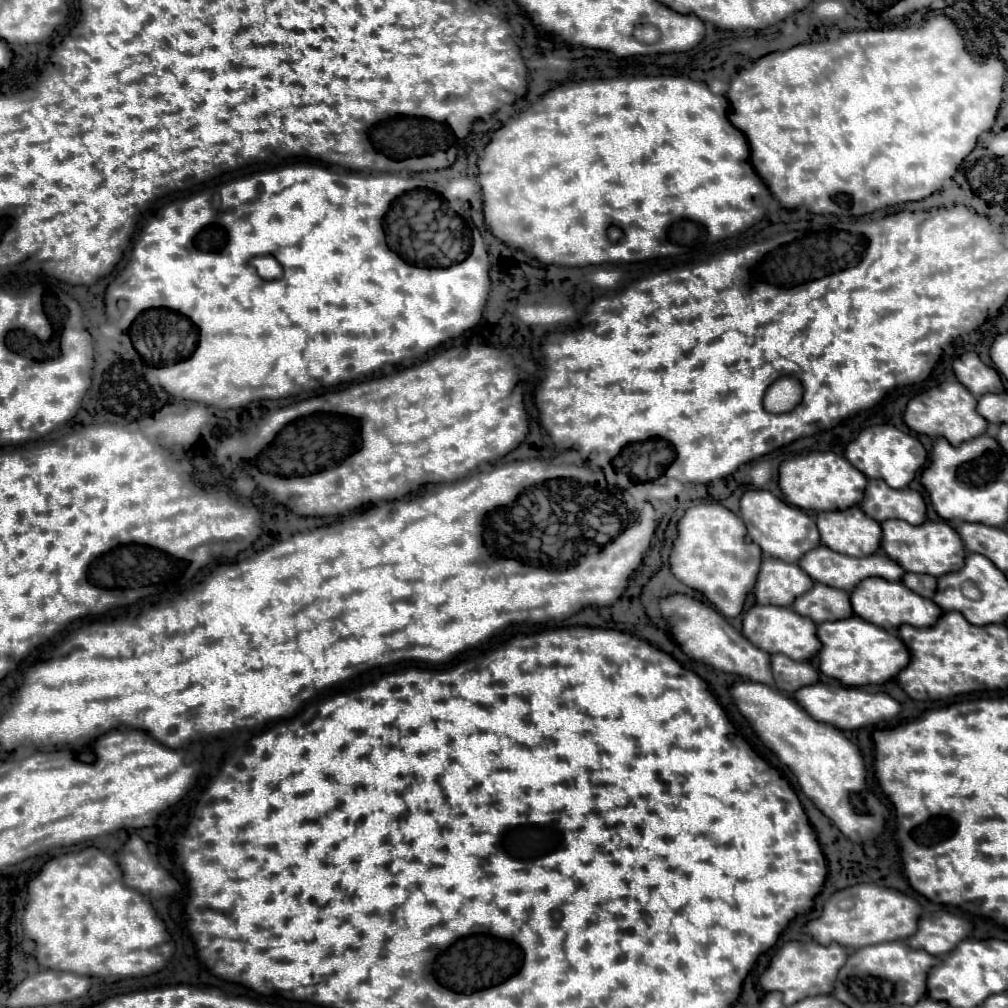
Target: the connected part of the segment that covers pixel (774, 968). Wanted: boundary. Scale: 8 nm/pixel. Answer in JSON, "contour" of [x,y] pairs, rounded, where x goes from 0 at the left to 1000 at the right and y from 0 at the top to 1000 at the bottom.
{"contour":[[[785,934],[785,936],[779,936],[771,947],[767,947],[763,959],[753,969],[753,975],[757,983],[777,985],[779,997],[787,997],[799,989],[820,987],[826,981],[830,963],[836,959],[838,951],[840,951],[840,943],[838,939],[830,939],[830,936],[813,938],[809,934],[799,934],[799,936]]]}

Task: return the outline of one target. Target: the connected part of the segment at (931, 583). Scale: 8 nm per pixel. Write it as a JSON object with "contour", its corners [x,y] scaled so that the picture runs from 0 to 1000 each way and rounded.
{"contour":[[[898,568],[894,576],[896,576],[896,580],[898,580],[898,582],[902,582],[904,586],[908,586],[910,590],[920,592],[920,594],[924,594],[924,592],[926,592],[928,582],[930,582],[930,574],[928,574],[928,572],[924,572],[924,570]]]}

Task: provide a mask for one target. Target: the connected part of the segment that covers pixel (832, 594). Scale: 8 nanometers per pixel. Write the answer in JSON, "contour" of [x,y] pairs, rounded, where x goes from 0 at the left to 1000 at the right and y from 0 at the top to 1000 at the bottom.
{"contour":[[[809,578],[807,584],[793,590],[785,602],[809,618],[816,618],[818,614],[840,614],[846,610],[842,602],[842,588],[816,578]]]}

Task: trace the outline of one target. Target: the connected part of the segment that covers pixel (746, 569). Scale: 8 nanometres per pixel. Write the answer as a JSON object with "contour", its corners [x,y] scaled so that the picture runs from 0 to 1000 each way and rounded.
{"contour":[[[695,499],[689,501],[686,505],[680,507],[680,511],[672,517],[672,531],[664,549],[664,561],[666,561],[666,568],[680,578],[682,582],[695,586],[697,592],[719,612],[729,612],[735,608],[737,598],[741,588],[747,584],[749,576],[751,576],[751,568],[753,568],[753,561],[755,561],[755,545],[751,541],[745,539],[745,543],[739,539],[739,521],[737,517],[725,509],[723,505],[719,505],[713,499]]]}

